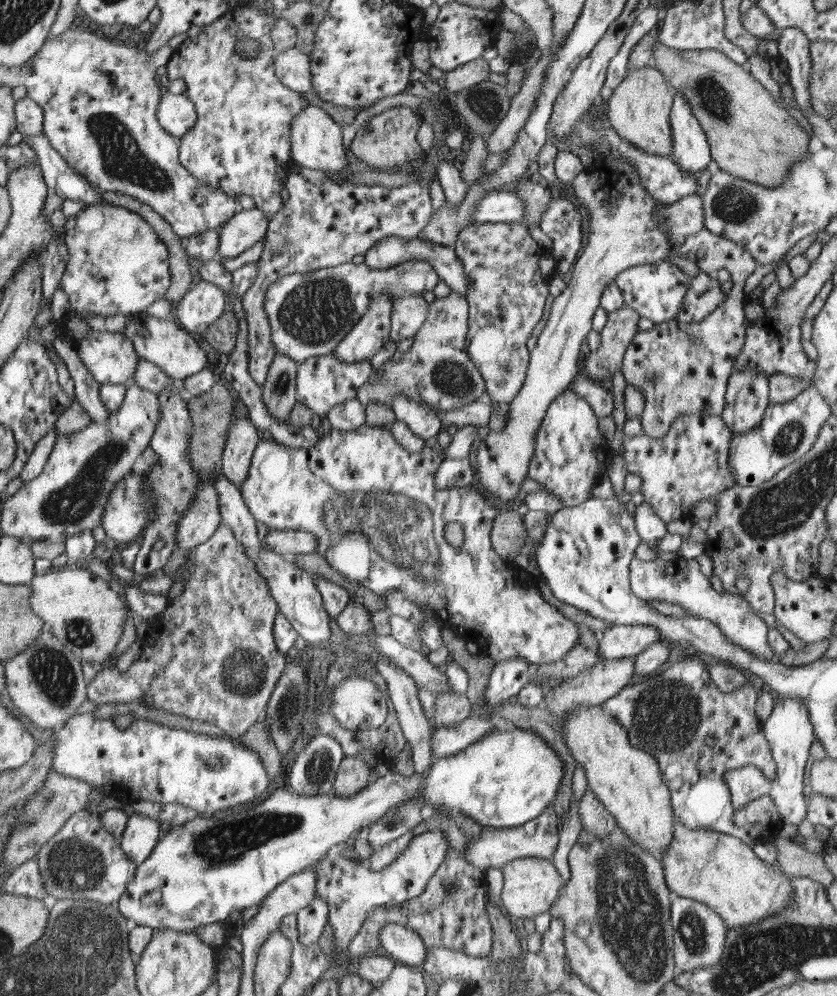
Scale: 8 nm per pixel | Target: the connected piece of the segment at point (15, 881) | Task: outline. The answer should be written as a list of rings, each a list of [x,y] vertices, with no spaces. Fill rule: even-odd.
[[[37,858],[27,860],[16,867],[2,885],[3,892],[27,896],[49,902],[48,891],[44,889]]]

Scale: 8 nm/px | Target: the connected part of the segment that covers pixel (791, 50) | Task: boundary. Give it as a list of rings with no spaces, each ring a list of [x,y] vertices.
[[[788,27],[781,29],[778,39],[779,55],[789,65],[789,82],[794,89],[794,97],[800,110],[808,113],[816,113],[812,110],[809,100],[808,85],[810,85],[810,71],[812,71],[812,60],[810,60],[810,43],[802,29]]]

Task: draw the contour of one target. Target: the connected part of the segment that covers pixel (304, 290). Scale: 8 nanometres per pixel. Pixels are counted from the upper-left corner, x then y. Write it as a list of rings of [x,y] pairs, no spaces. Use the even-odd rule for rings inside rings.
[[[420,260],[402,262],[386,270],[371,269],[365,262],[346,262],[334,268],[286,274],[270,284],[265,304],[273,328],[276,355],[286,354],[301,364],[312,357],[334,352],[334,348],[357,324],[358,308],[354,304],[356,292],[360,298],[391,296],[395,301],[433,290],[440,279],[440,274],[432,264]]]

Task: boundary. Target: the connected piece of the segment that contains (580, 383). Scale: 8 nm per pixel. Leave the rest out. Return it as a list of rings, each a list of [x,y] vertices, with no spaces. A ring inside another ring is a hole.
[[[578,375],[568,386],[574,390],[578,398],[584,398],[593,406],[594,412],[602,418],[610,416],[614,409],[614,396],[612,391],[605,389],[598,382],[584,375]]]

